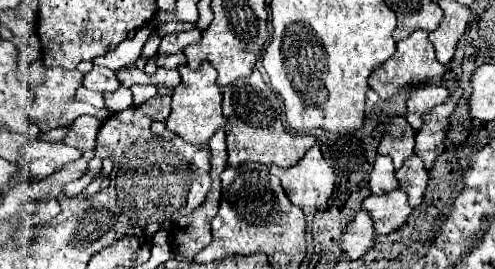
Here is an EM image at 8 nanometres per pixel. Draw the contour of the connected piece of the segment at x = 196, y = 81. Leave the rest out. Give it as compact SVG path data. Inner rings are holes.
M202 64L202 68L198 70L190 70L188 66L182 66L178 68L178 72L182 76L182 82L174 88L172 112L166 120L166 128L190 144L206 144L218 128L226 126L220 108L222 92L216 86L216 70L210 64Z

